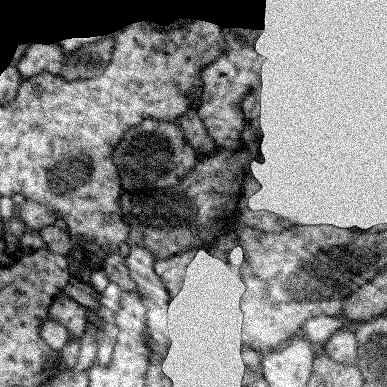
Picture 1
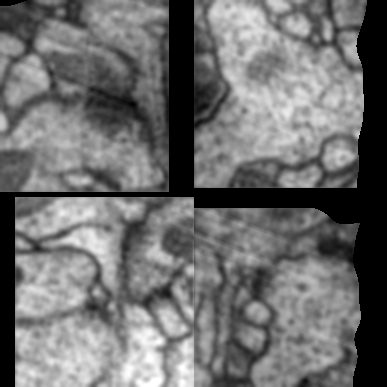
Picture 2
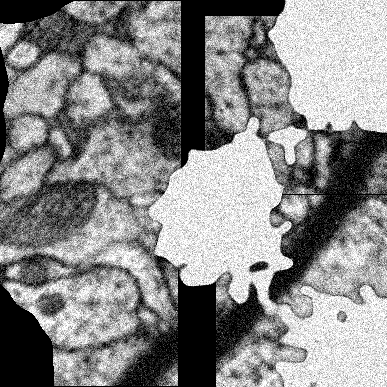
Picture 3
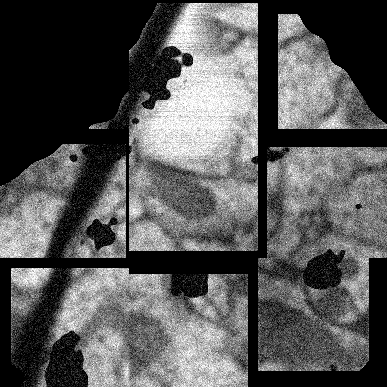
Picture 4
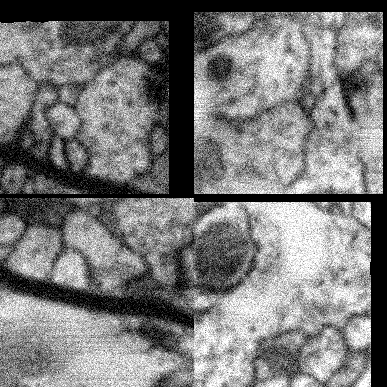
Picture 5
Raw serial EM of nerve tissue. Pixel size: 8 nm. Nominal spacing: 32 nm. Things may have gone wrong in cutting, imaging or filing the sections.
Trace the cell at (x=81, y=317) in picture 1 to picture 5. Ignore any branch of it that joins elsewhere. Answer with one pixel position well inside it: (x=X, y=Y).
(x=76, y=155)

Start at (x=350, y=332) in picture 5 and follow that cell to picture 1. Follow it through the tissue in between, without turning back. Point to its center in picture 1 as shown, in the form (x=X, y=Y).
(x=0, y=86)

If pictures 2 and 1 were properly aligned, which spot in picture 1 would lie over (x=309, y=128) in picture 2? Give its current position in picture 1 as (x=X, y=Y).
(x=30, y=111)

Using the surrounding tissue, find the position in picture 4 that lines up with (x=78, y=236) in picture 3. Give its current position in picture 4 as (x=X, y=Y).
(x=276, y=298)

